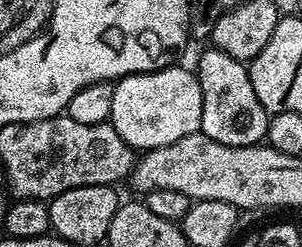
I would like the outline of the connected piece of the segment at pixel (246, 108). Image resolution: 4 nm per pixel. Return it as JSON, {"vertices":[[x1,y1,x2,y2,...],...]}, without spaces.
{"vertices":[[206,47,198,57,196,72,202,96,200,132,228,147,248,147,265,142,271,114,267,113,260,99,256,99,249,68,243,62,232,59,232,55,224,55,224,51]]}

